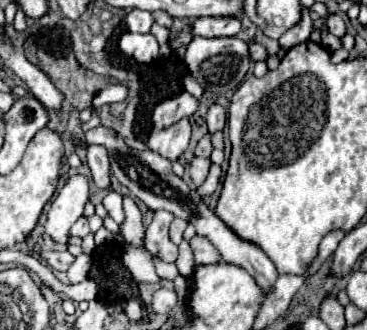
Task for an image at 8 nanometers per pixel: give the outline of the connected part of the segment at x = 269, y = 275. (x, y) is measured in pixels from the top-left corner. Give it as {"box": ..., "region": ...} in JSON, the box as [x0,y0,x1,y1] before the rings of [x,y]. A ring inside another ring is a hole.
{"box":[85,127,279,293],"region":[[[95,127],[91,131],[85,133],[85,141],[87,145],[103,145],[107,151],[109,151],[109,161],[111,161],[111,173],[131,191],[133,197],[141,199],[149,209],[157,211],[157,209],[167,209],[171,211],[175,217],[181,217],[185,221],[189,221],[195,229],[197,229],[197,235],[203,235],[207,237],[215,247],[217,251],[221,253],[221,259],[225,263],[233,263],[241,269],[245,269],[255,281],[257,285],[265,291],[265,293],[271,293],[273,287],[275,287],[275,281],[279,277],[275,265],[271,263],[271,259],[253,243],[247,243],[243,239],[239,239],[205,203],[203,199],[195,193],[195,189],[191,189],[181,177],[173,175],[171,171],[171,161],[161,157],[159,153],[153,153],[153,151],[137,151],[137,149],[131,149],[127,147],[127,143],[109,127]]]}

